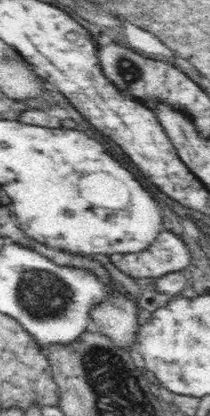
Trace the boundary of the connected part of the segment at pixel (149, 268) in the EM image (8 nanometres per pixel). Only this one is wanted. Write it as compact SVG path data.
M161 232L151 248L137 254L115 254L111 264L131 278L161 278L171 272L183 272L191 264L191 252L171 232Z

